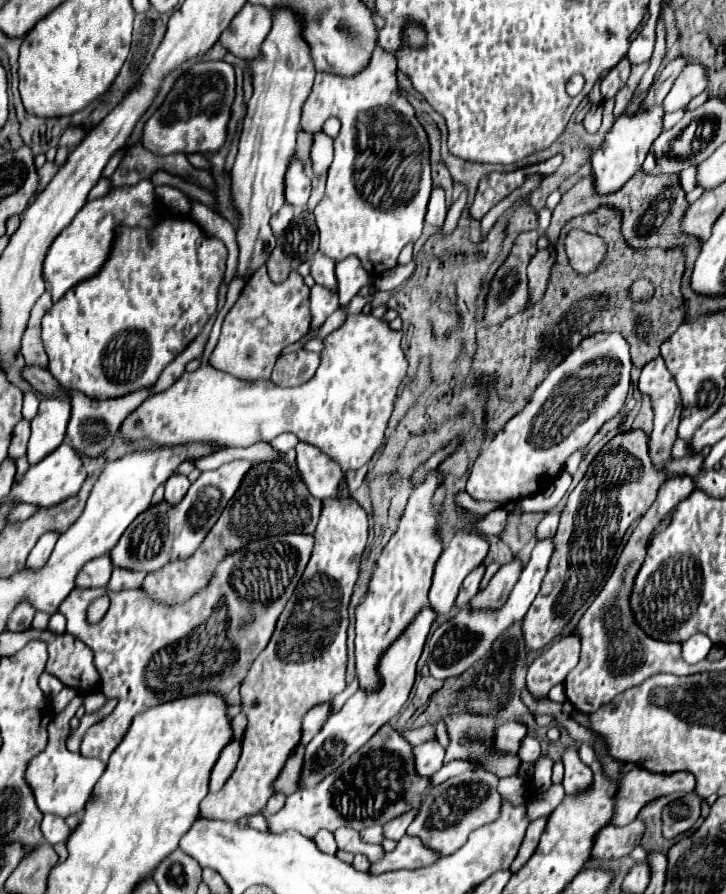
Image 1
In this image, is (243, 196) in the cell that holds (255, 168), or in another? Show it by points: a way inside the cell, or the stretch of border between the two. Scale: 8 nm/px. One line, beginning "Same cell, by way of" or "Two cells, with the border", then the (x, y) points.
Same cell, by way of (247, 189)

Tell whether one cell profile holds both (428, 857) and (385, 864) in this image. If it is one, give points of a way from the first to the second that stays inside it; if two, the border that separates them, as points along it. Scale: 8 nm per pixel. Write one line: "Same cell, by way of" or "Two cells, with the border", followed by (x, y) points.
Same cell, by way of (406, 860)

